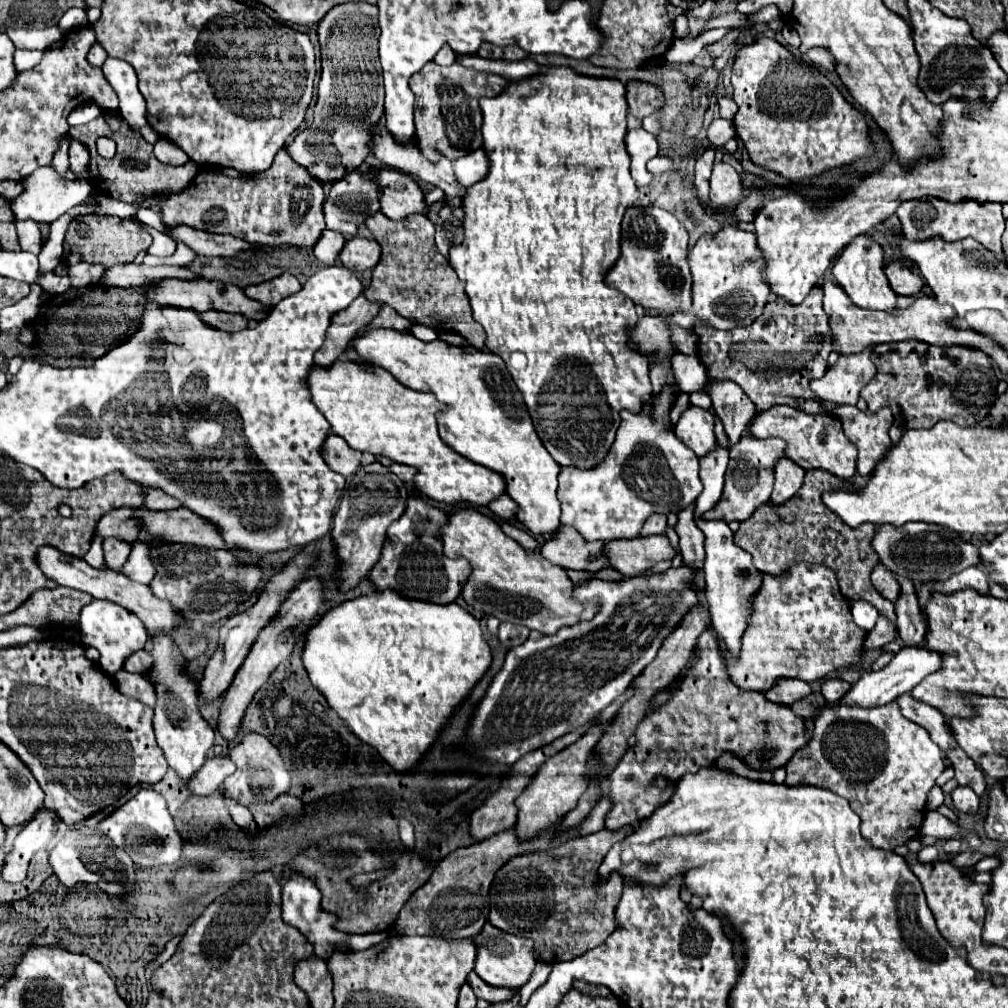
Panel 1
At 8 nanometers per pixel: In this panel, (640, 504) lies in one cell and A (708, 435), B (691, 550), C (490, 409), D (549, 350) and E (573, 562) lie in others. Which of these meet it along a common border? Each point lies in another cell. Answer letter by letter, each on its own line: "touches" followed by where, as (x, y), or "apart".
A: touches (684, 444)
B: touches (684, 509)
C: touches (558, 496)
D: touches (614, 438)
E: touches (582, 534)

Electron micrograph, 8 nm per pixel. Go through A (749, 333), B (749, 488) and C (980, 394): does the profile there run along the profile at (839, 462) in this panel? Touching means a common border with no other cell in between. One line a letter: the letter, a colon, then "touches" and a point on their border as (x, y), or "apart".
A: touches (777, 405)
B: touches (773, 437)
C: apart

